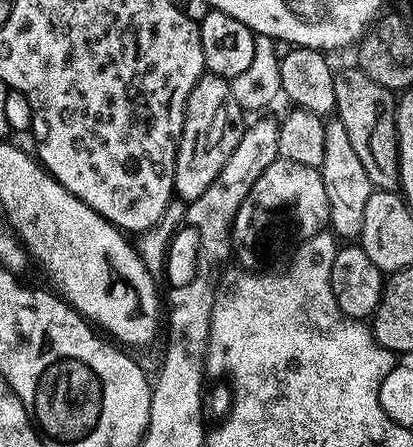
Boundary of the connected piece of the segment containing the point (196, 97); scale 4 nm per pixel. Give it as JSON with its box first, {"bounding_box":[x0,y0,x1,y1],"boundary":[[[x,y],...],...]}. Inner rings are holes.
{"bounding_box":[174,73,245,204],"boundary":[[[204,73],[197,80],[193,92],[189,92],[189,100],[185,108],[185,120],[181,140],[175,157],[175,188],[174,193],[190,204],[211,184],[233,156],[233,148],[241,140],[245,129],[245,111],[235,98],[235,91],[228,79],[216,74]]]}

